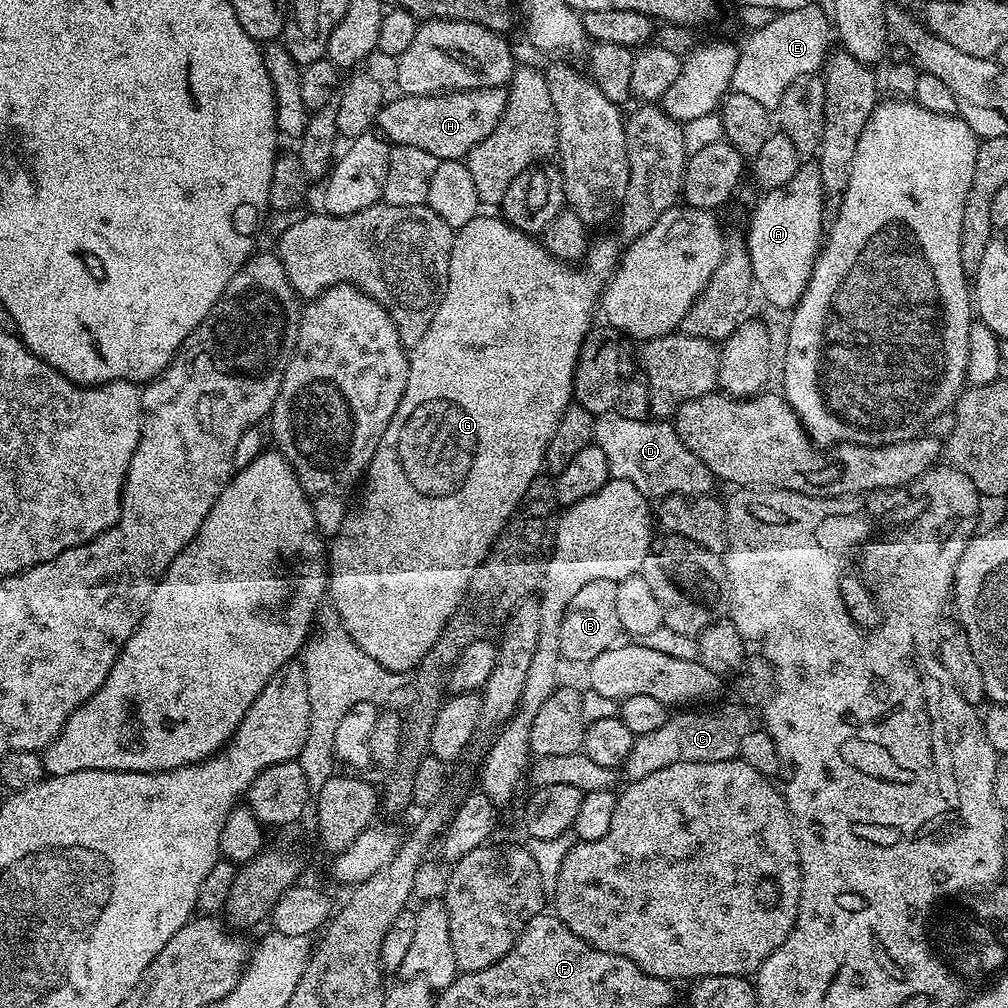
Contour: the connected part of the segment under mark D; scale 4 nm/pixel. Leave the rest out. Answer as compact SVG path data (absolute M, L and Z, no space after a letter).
M608 413L597 417L593 443L596 443L606 456L609 475L613 479L630 482L646 497L656 500L671 495L702 496L713 491L712 471L685 446L669 421L622 418L621 415Z

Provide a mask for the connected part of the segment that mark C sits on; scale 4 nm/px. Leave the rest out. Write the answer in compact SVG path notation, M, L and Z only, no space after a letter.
M724 704L721 708L704 706L700 708L701 712L680 710L676 712L677 716L676 713L669 715L668 721L659 730L637 736L622 769L623 779L625 776L628 782L641 780L654 774L654 770L662 770L662 766L674 766L674 762L722 762L737 759L742 738L746 738L750 723L749 709L736 704Z

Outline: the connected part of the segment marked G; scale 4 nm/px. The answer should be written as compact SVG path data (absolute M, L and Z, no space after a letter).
M481 214L466 222L466 226L455 229L450 250L448 281L438 302L438 310L434 310L434 318L430 318L430 326L426 326L426 334L422 334L422 342L418 342L418 346L411 349L402 402L398 402L398 410L394 410L394 418L390 418L374 450L374 458L362 481L360 501L357 502L356 508L354 504L347 509L342 526L330 540L330 555L327 557L327 595L330 602L338 610L338 618L342 626L346 626L346 634L350 634L350 638L354 638L354 642L358 642L358 646L362 646L362 650L366 650L366 654L370 654L370 658L378 662L378 666L391 672L411 673L420 659L434 646L434 642L438 642L442 630L464 603L470 578L474 578L474 570L478 570L480 563L487 558L492 543L498 539L504 525L514 514L518 502L522 502L526 486L530 486L530 482L534 482L534 478L541 475L550 434L554 434L558 418L562 418L566 406L574 400L572 383L576 359L580 357L580 347L594 327L592 315L597 315L604 287L616 271L616 265L619 264L622 255L621 245L615 239L593 239L582 263L573 266L563 260L555 260L535 235L520 232L507 220L496 216Z

